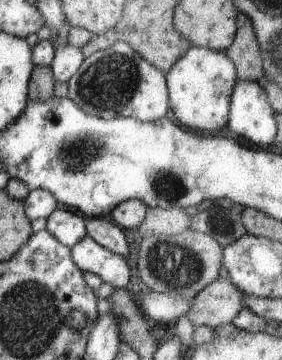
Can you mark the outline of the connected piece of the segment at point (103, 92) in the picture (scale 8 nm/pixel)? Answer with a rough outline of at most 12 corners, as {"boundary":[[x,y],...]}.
{"boundary":[[117,41],[86,57],[68,98],[103,119],[154,122],[165,73]]}

